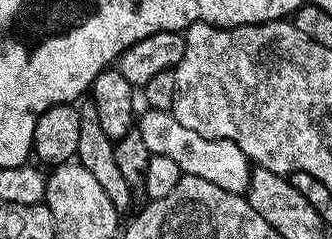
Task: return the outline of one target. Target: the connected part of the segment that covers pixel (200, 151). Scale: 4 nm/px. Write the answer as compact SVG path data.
M144 110L136 119L136 129L140 137L144 137L144 145L148 145L151 155L170 157L179 166L182 175L204 177L204 181L212 181L212 185L220 185L220 189L228 189L228 193L243 194L249 185L252 164L236 145L227 139L209 139L200 137L192 129L180 125L176 121L173 110Z

